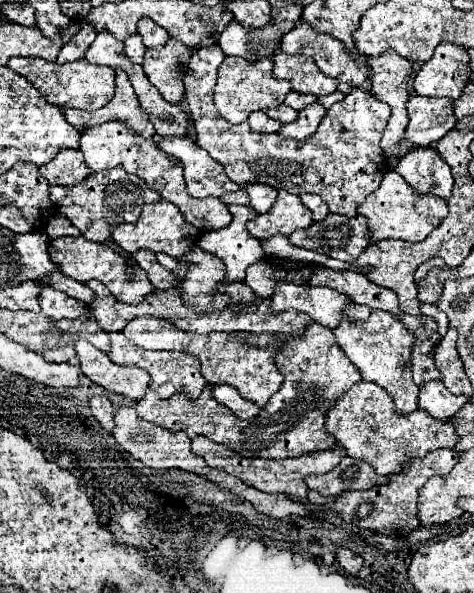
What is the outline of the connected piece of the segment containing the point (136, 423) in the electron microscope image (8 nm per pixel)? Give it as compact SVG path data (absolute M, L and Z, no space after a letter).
M123 406L117 410L115 414L115 430L113 430L113 436L115 440L137 460L141 460L145 466L149 468L183 468L187 472L195 472L199 476L205 476L209 480L215 480L219 482L221 486L227 484L227 476L229 476L229 484L231 484L231 474L223 472L223 470L217 470L217 468L211 468L201 456L195 456L189 448L189 436L181 430L181 432L173 432L173 430L165 430L161 426L155 426L155 424L147 424L143 420L137 418L135 414L135 408L129 408L129 406Z

